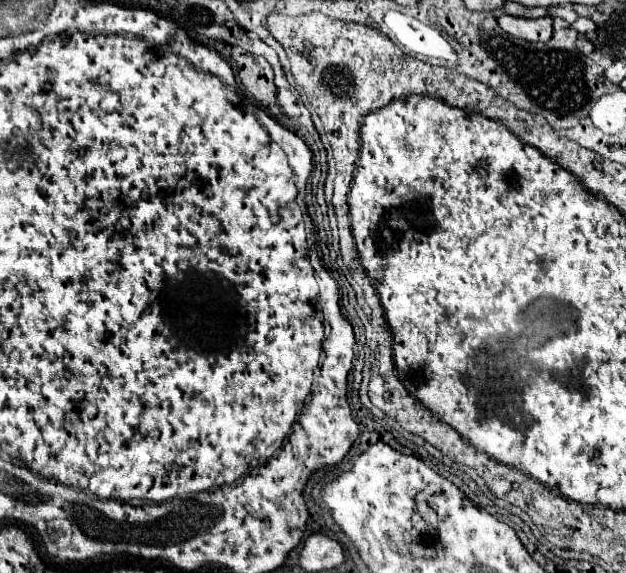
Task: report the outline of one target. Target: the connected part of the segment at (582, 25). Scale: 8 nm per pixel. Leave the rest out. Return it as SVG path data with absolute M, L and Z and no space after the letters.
M586 17L576 19L576 23L572 23L572 27L576 27L576 31L578 31L578 33L582 33L582 35L594 33L594 31L598 29L598 27L596 27L596 23L594 23L592 19L586 19Z

